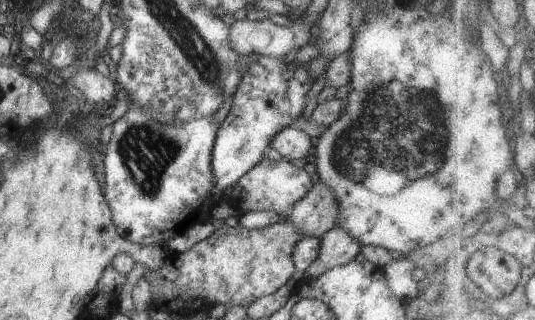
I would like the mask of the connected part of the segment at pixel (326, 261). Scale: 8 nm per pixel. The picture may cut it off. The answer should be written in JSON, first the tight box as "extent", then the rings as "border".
{"extent":[303,224,361,281],"border":[[[336,224],[322,235],[320,253],[303,273],[304,281],[318,277],[330,268],[346,265],[361,252],[361,247],[361,243],[349,231]]]}

